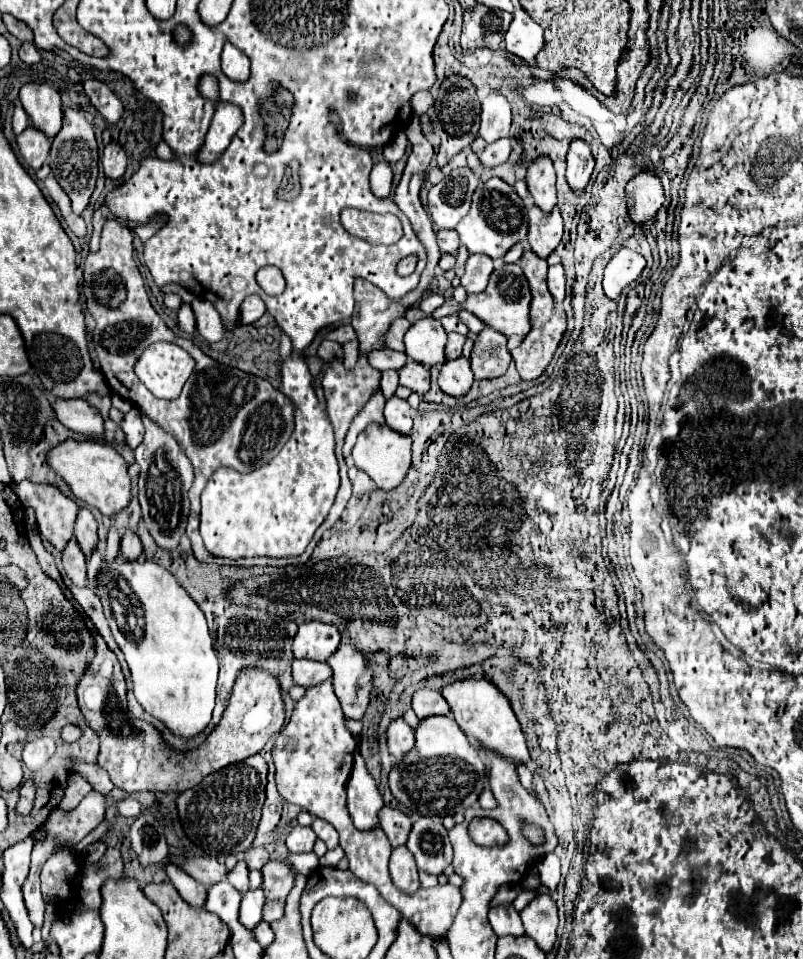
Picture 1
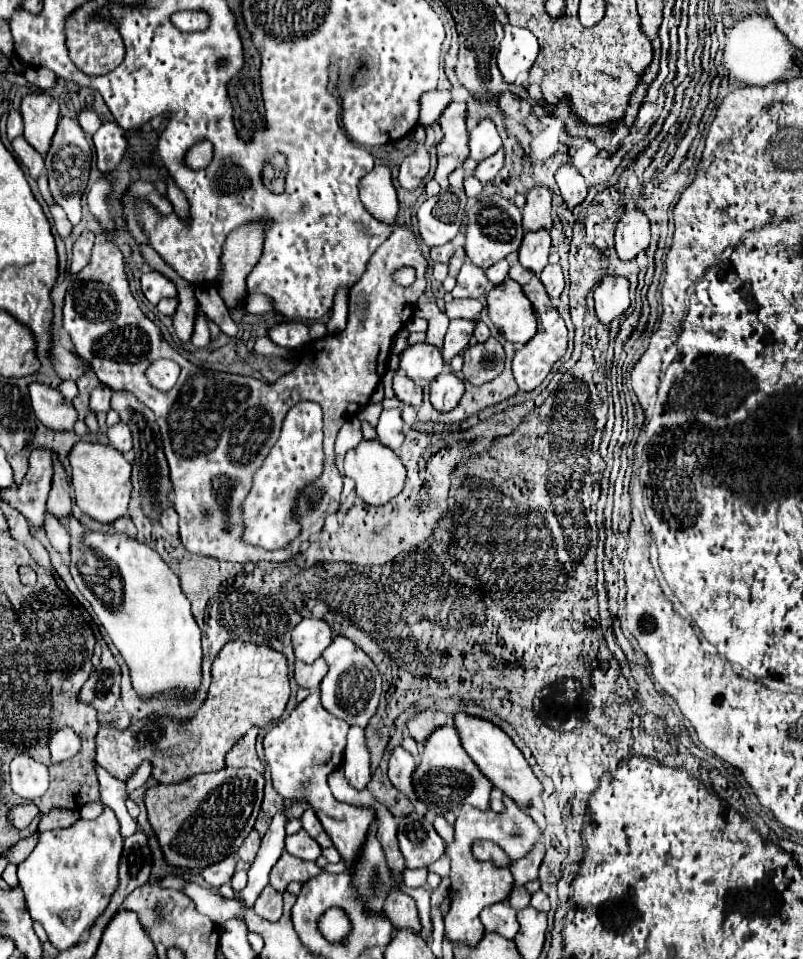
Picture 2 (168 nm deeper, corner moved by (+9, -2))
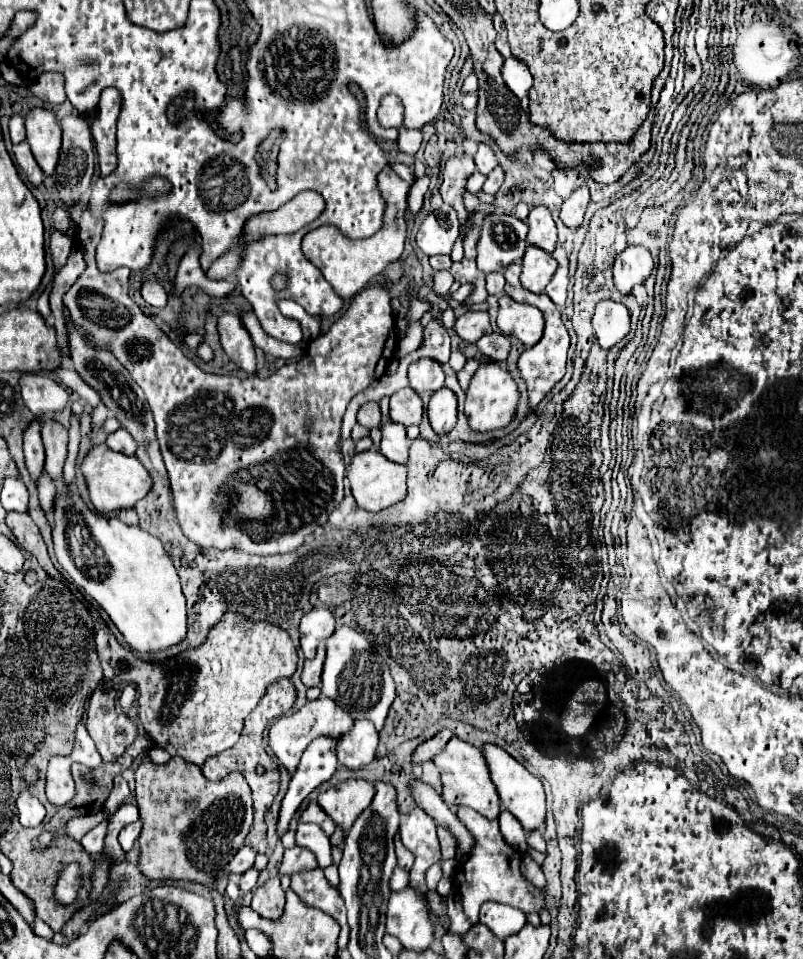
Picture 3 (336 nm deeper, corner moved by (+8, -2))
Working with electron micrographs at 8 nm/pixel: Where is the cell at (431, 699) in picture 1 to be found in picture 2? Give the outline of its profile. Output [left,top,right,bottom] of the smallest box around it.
[407,711,447,745]

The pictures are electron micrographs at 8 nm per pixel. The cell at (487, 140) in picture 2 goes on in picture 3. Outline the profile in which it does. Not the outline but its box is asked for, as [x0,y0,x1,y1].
[474,143,498,175]

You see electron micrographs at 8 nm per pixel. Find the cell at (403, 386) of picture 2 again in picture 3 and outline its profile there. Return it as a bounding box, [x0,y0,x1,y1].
[390,387,422,425]

